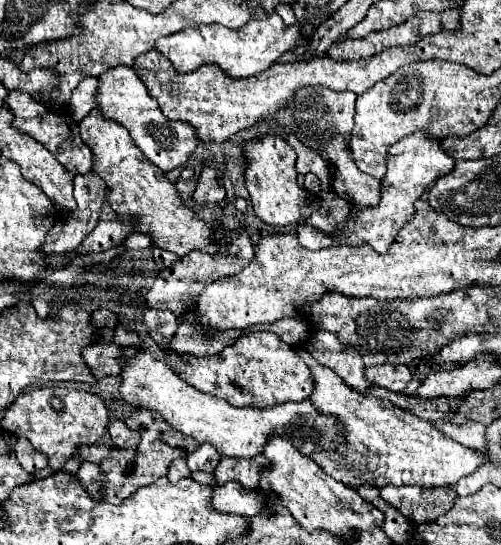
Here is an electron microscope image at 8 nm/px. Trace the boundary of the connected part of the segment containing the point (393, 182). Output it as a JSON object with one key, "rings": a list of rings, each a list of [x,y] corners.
{"rings":[[[410,134],[388,150],[386,168],[388,170],[382,178],[382,194],[378,206],[362,208],[352,204],[348,218],[336,226],[334,234],[324,234],[308,222],[298,222],[296,236],[300,244],[304,244],[304,248],[308,250],[320,250],[336,244],[356,246],[368,243],[378,253],[386,254],[388,246],[392,246],[400,228],[408,224],[408,218],[412,218],[414,202],[422,198],[430,184],[434,184],[440,176],[448,174],[454,168],[454,160],[446,156],[446,152],[440,148],[440,140],[426,138],[424,134]]]}

